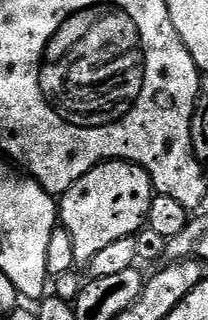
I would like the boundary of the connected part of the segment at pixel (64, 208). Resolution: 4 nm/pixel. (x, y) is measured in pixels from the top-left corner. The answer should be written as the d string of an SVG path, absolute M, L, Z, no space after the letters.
M106 161L89 172L59 199L59 223L71 233L75 264L88 265L107 245L136 236L146 226L154 197L153 182L141 167L124 161Z

